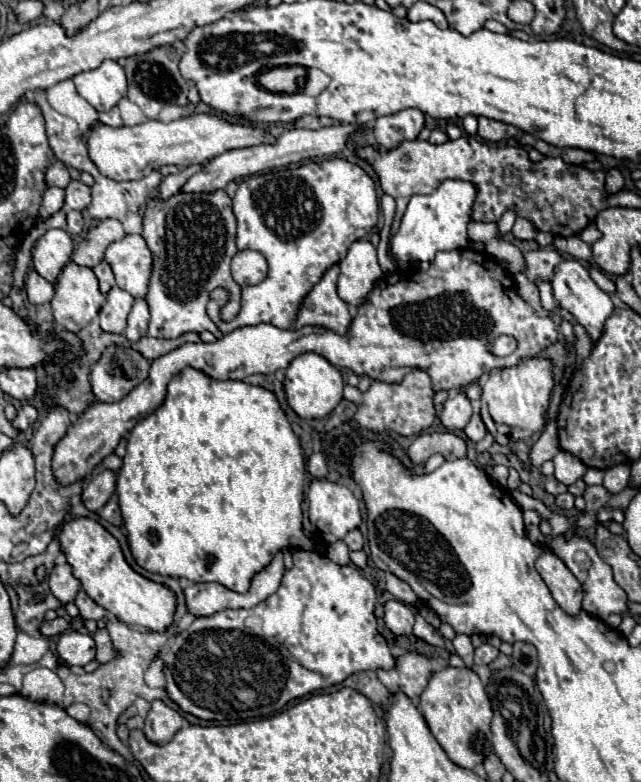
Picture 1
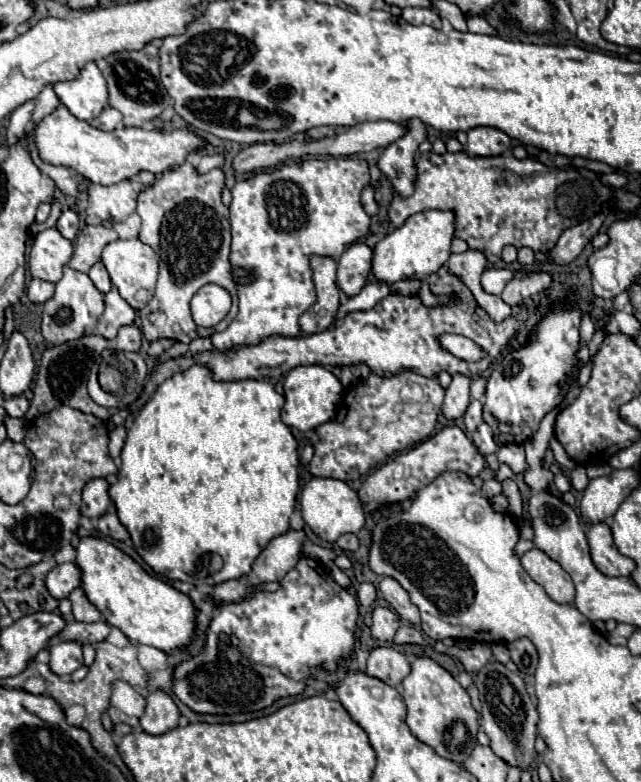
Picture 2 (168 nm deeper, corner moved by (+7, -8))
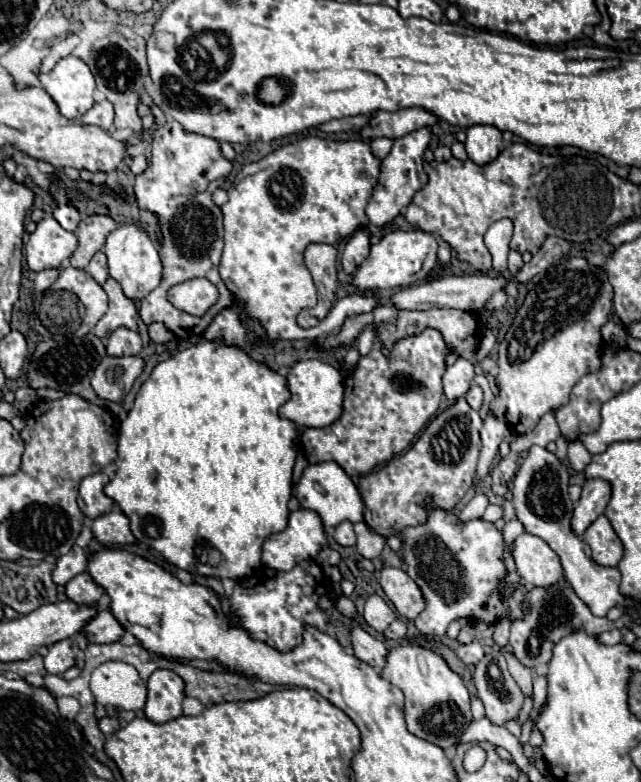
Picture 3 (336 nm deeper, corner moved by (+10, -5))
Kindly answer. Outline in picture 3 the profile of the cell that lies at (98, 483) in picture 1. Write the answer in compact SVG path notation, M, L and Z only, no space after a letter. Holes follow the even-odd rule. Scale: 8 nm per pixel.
M94 473L94 475L88 475L82 479L78 505L86 517L96 519L112 509L114 501L104 495L106 483L108 483L106 473Z

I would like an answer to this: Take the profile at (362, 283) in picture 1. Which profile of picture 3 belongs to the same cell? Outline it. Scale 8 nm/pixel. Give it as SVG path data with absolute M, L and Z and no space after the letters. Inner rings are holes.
M360 227L350 237L350 241L346 243L346 247L342 251L340 261L342 261L344 271L352 275L356 271L356 267L360 265L360 261L364 261L368 257L368 253L370 253L370 235L368 235L368 231L364 227Z

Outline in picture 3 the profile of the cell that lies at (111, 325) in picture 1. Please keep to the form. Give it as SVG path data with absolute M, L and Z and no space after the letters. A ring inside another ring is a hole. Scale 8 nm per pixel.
M108 277L108 281L102 287L108 293L110 307L108 307L106 315L96 323L94 335L100 339L108 339L110 333L118 327L128 327L132 331L138 331L138 309L134 305L134 301L122 293L120 283L114 281L112 277Z

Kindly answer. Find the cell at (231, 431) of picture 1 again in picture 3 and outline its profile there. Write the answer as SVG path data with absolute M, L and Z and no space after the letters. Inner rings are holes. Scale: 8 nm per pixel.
M202 337L196 345L192 345L188 349L178 349L168 359L160 361L152 369L150 377L142 383L140 391L136 393L134 407L128 411L128 417L120 425L118 459L116 459L118 471L116 471L116 477L104 487L104 493L110 499L114 499L122 507L126 517L130 519L130 529L132 529L134 537L138 541L146 543L148 547L160 551L168 563L172 563L184 571L190 571L190 573L206 573L208 571L208 575L214 575L214 577L218 577L218 571L224 571L224 577L228 575L230 579L250 577L260 565L262 543L266 541L266 537L270 537L272 533L280 533L284 529L284 525L288 523L288 499L290 499L290 491L292 491L292 467L294 467L294 461L298 455L296 423L282 419L278 415L278 407L284 405L288 399L290 399L290 391L288 391L286 379L282 375L272 371L268 365L254 361L240 347L226 345L222 339L204 339ZM212 549L216 549L220 553L222 561L214 567L208 567L210 565L208 553Z

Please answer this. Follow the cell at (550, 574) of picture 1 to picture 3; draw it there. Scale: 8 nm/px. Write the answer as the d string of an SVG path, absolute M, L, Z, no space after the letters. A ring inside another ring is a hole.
M522 533L514 539L512 557L518 575L528 587L548 587L562 577L562 565L558 555L548 543L532 533Z

